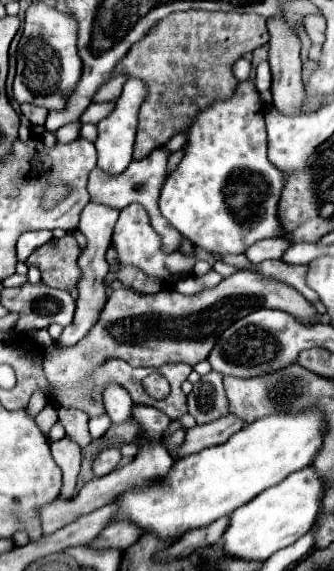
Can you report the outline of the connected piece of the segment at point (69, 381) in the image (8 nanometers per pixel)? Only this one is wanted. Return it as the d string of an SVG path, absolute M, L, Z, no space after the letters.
M237 271L231 277L223 279L217 287L205 289L197 295L181 295L175 289L163 289L163 291L151 293L151 295L141 295L133 289L117 289L109 295L99 323L93 325L93 329L85 335L85 339L81 339L73 347L59 349L53 345L45 351L43 369L45 369L45 375L51 383L53 399L61 407L77 407L77 409L85 411L89 417L101 415L101 413L105 413L105 407L89 401L89 393L93 391L91 371L97 365L101 365L105 359L109 359L109 357L123 359L131 367L161 367L165 363L195 365L195 363L207 359L215 341L229 325L233 325L237 319L241 319L249 313L249 305L278 305L278 310L293 315L303 324L312 324L312 319L317 314L312 304L305 297L301 297L301 293L297 293L297 289L293 289L281 281L275 281L275 279L261 277L259 273L245 273L245 271Z

